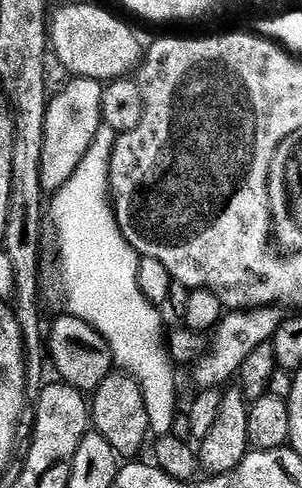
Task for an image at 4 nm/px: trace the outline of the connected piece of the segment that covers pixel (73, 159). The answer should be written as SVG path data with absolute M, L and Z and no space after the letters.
M98 79L71 80L60 92L53 94L48 100L46 113L46 129L42 141L42 189L45 193L61 191L74 177L74 169L82 165L82 157L90 149L94 137L102 126L102 97L105 84Z

